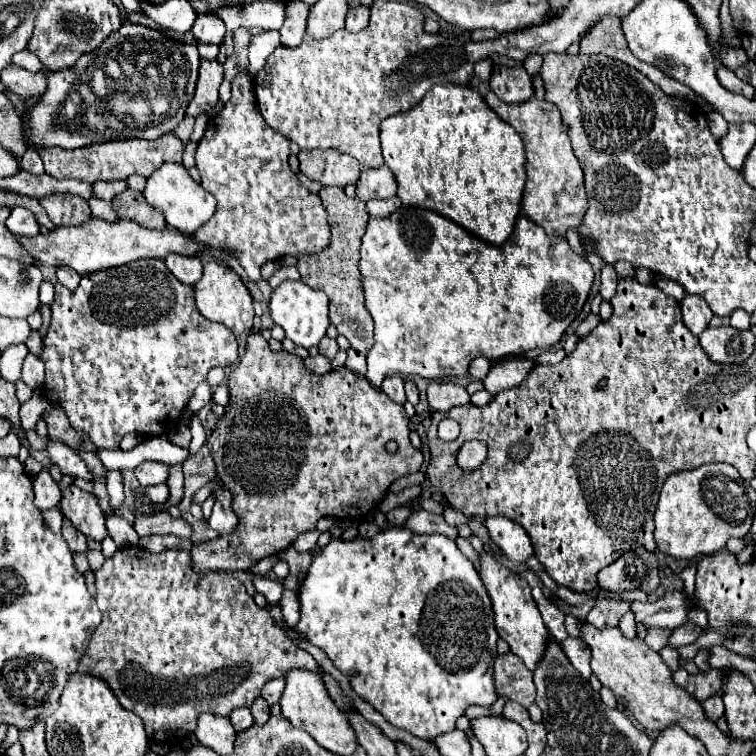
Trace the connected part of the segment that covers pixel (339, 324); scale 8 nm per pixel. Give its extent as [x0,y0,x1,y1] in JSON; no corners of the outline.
[297,187,373,355]

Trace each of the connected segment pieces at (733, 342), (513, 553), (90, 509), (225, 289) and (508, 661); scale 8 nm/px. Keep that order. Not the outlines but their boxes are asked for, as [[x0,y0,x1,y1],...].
[[699,327,755,365],[485,517,533,563],[59,485,107,541],[195,263,253,335],[495,653,535,709]]

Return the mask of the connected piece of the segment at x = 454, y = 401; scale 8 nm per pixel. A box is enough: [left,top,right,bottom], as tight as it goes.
[427,383,471,411]

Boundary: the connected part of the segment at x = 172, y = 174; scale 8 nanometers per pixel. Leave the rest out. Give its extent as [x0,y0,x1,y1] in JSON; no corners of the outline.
[143,163,215,235]

